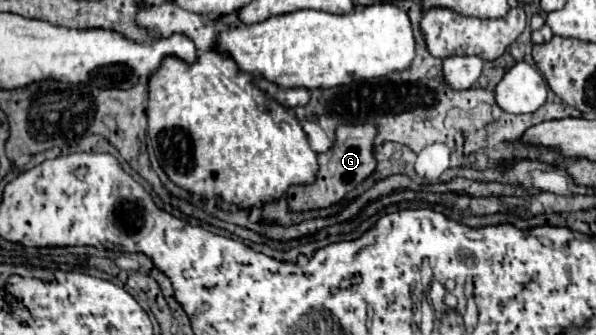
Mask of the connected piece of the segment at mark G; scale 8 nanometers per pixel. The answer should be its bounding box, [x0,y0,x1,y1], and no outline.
[288,124,376,212]

